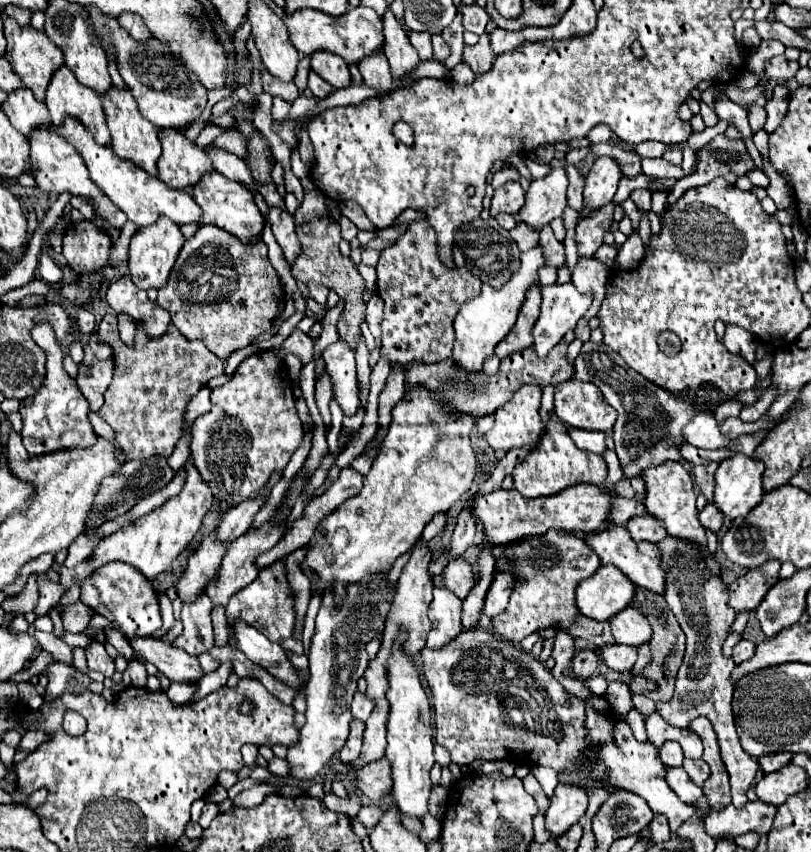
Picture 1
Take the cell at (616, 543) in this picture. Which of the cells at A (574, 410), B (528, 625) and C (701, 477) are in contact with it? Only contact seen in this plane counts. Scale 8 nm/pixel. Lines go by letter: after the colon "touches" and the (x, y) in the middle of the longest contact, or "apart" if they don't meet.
A: apart
B: touches (591, 548)
C: apart

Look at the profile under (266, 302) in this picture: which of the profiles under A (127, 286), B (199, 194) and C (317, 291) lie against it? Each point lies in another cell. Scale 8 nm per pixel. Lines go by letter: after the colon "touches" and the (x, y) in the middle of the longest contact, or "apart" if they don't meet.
A: touches (164, 309)
B: touches (230, 232)
C: apart

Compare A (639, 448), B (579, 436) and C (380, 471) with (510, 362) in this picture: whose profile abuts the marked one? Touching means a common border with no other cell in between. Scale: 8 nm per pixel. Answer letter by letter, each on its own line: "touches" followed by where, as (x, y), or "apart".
A: touches (573, 368)
B: apart
C: touches (421, 384)

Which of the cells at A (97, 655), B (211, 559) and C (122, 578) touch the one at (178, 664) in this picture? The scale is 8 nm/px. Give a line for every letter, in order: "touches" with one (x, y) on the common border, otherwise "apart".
A: apart
B: apart
C: touches (141, 636)

